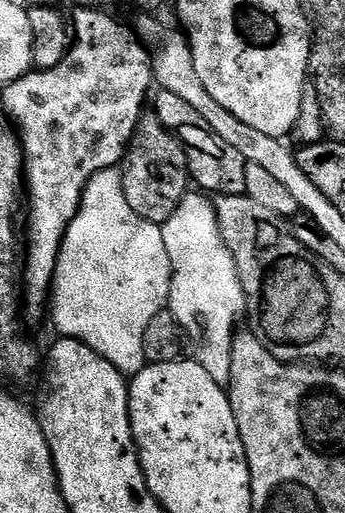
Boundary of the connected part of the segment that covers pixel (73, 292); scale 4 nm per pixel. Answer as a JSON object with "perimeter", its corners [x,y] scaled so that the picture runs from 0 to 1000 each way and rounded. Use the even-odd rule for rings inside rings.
{"perimeter":[[[330,327],[278,339],[246,361],[235,398],[206,437],[188,446],[188,466],[177,472],[165,501],[148,559],[148,620],[154,612],[154,635],[168,643],[162,649],[258,674],[348,729],[400,729],[426,712],[414,686],[414,647],[426,647],[426,632],[438,632],[438,624],[449,624],[449,616],[487,598],[499,544],[467,441],[380,413],[368,382],[357,382],[351,331]]]}

